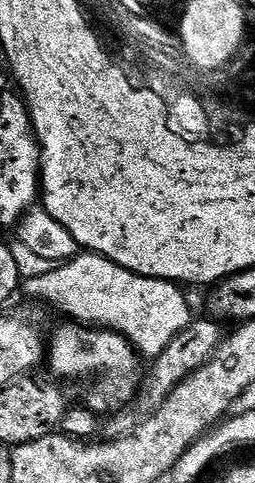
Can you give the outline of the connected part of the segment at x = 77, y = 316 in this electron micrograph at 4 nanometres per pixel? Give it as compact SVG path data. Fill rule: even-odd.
M91 252L50 269L53 269L50 273L41 273L38 277L26 276L23 293L58 305L63 312L73 316L70 318L74 322L120 333L142 358L158 357L191 323L189 305L174 282L143 277Z

